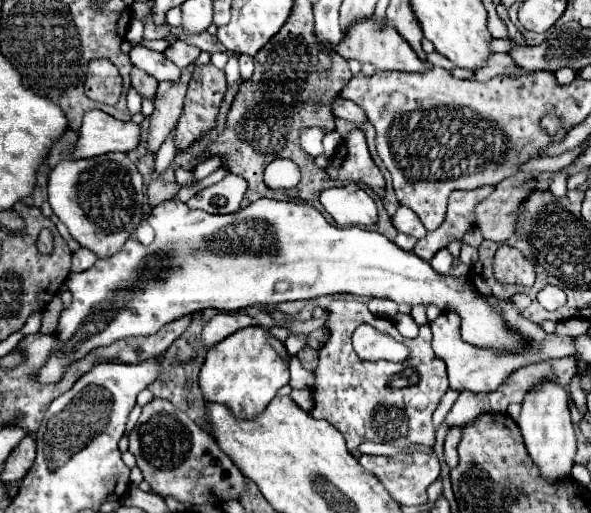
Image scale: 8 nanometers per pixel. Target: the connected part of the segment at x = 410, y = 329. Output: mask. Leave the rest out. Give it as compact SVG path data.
M398 313L398 315L394 317L394 325L398 327L398 331L400 331L404 337L416 337L416 335L418 335L418 325L412 321L410 313L406 313L406 315Z

